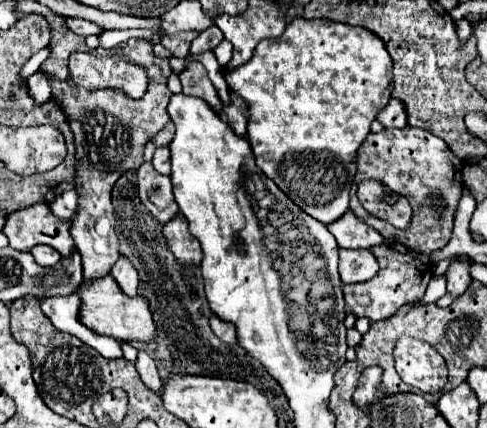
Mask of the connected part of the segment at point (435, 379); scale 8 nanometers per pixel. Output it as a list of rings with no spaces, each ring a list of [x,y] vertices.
[[[402,336],[394,348],[395,369],[404,383],[424,391],[438,393],[446,385],[446,363],[425,341]]]

